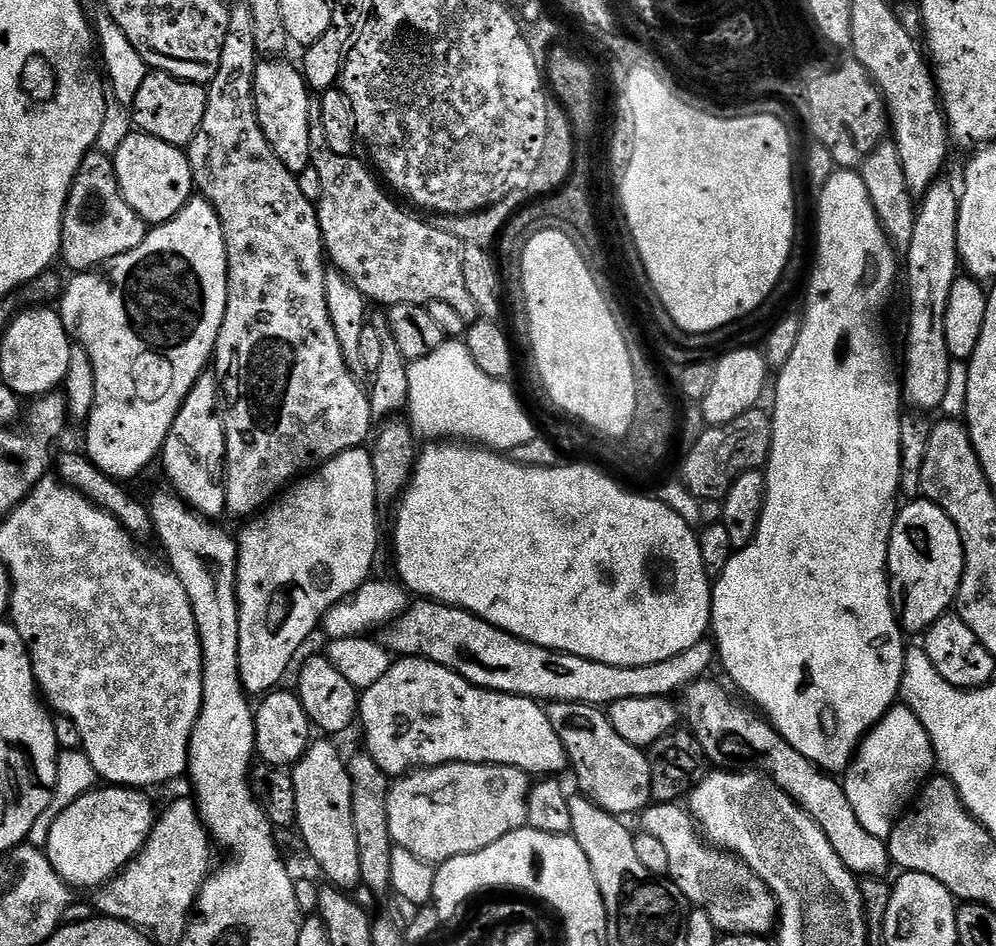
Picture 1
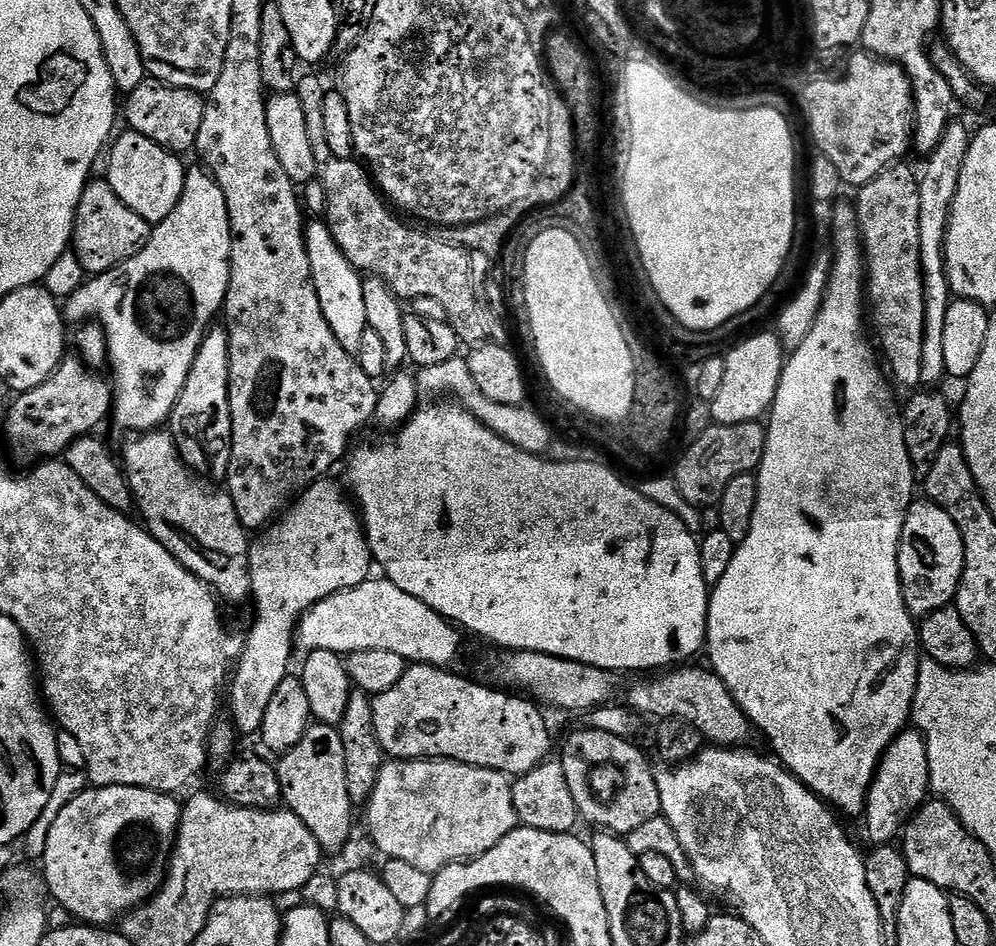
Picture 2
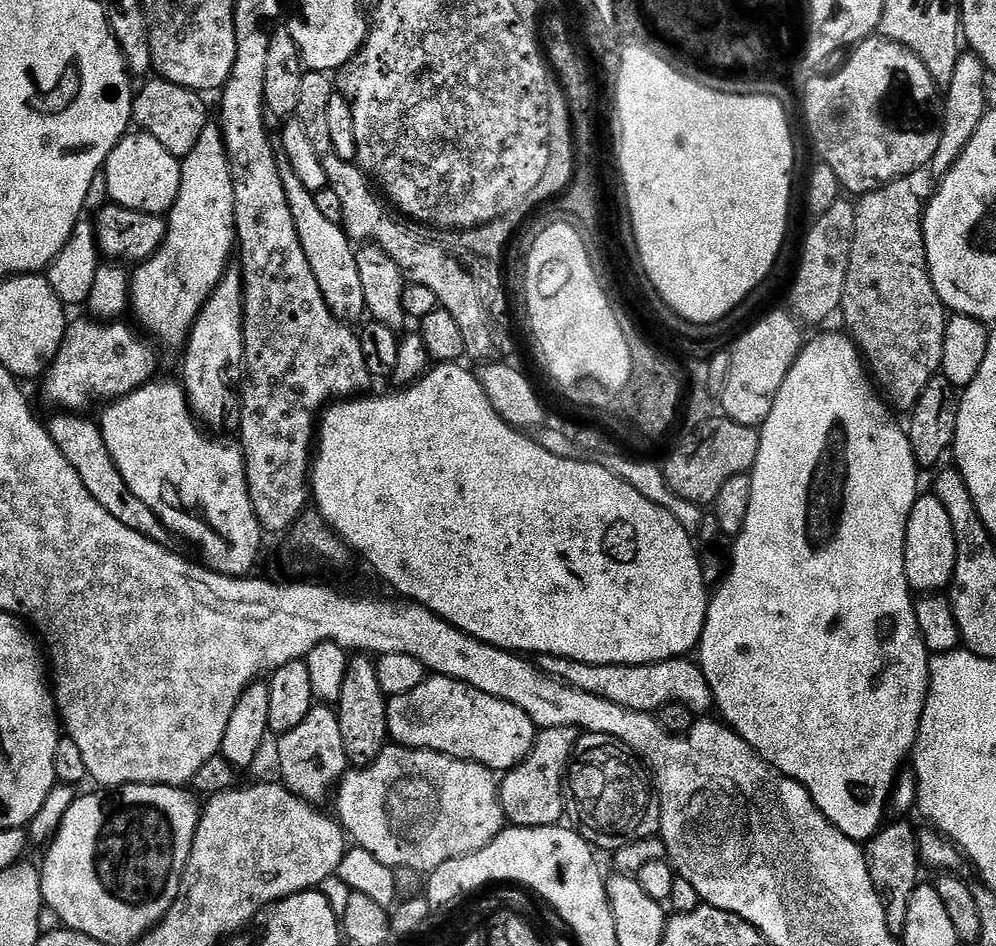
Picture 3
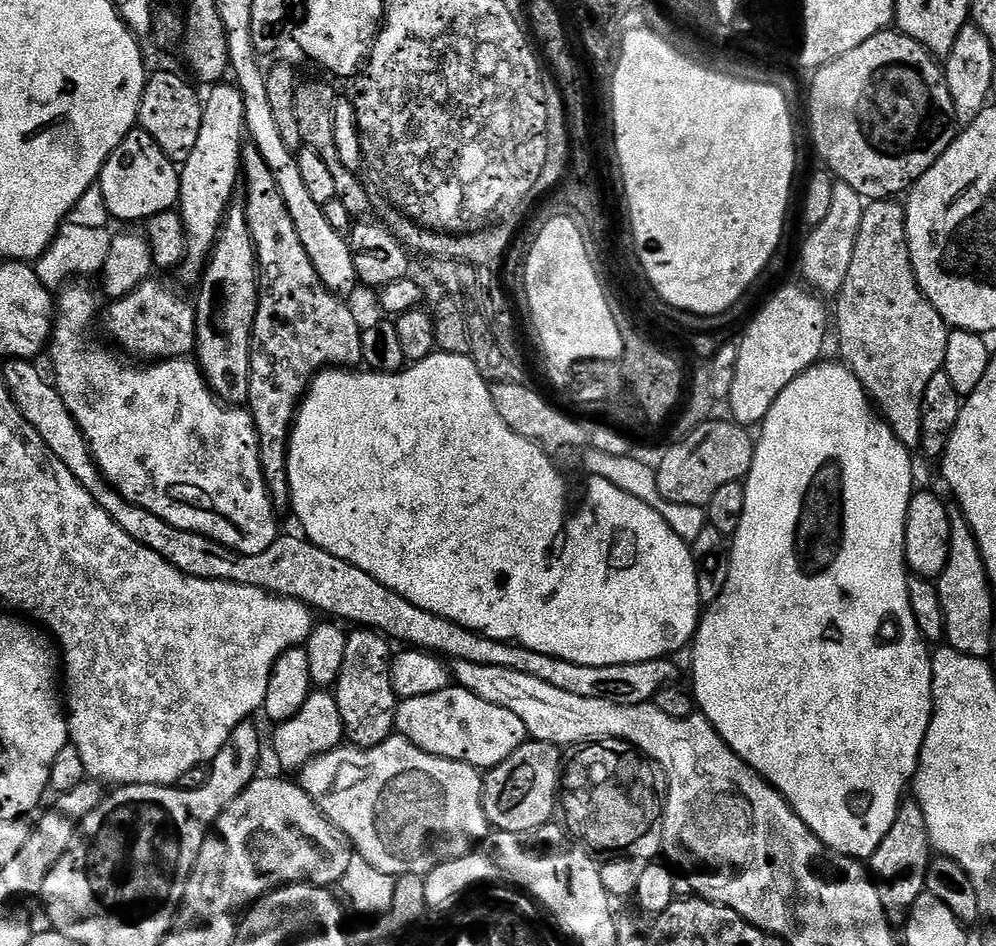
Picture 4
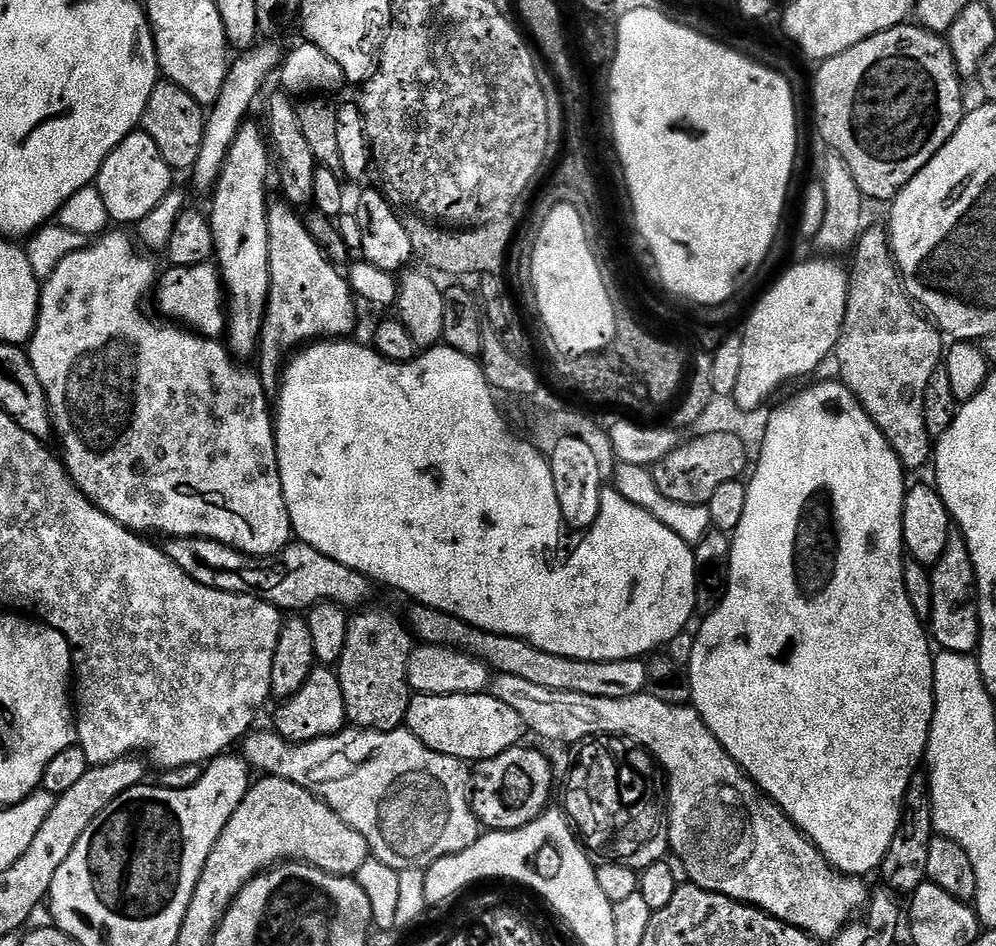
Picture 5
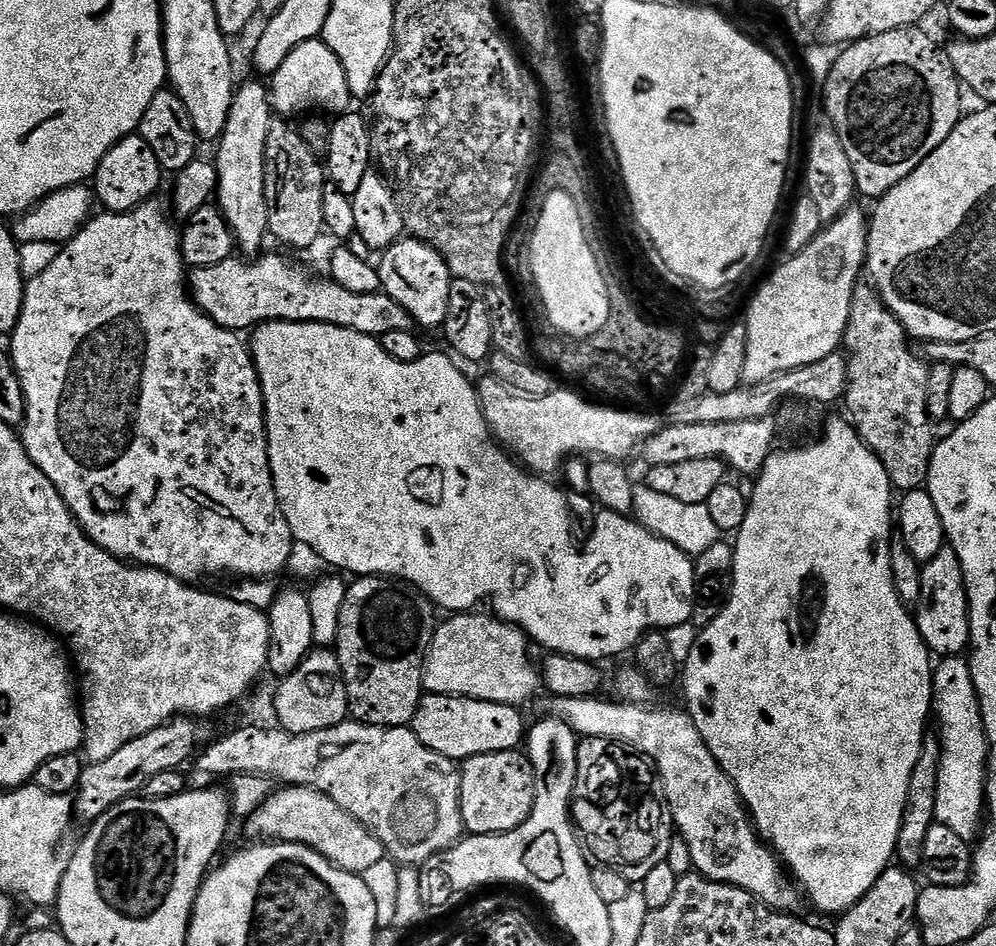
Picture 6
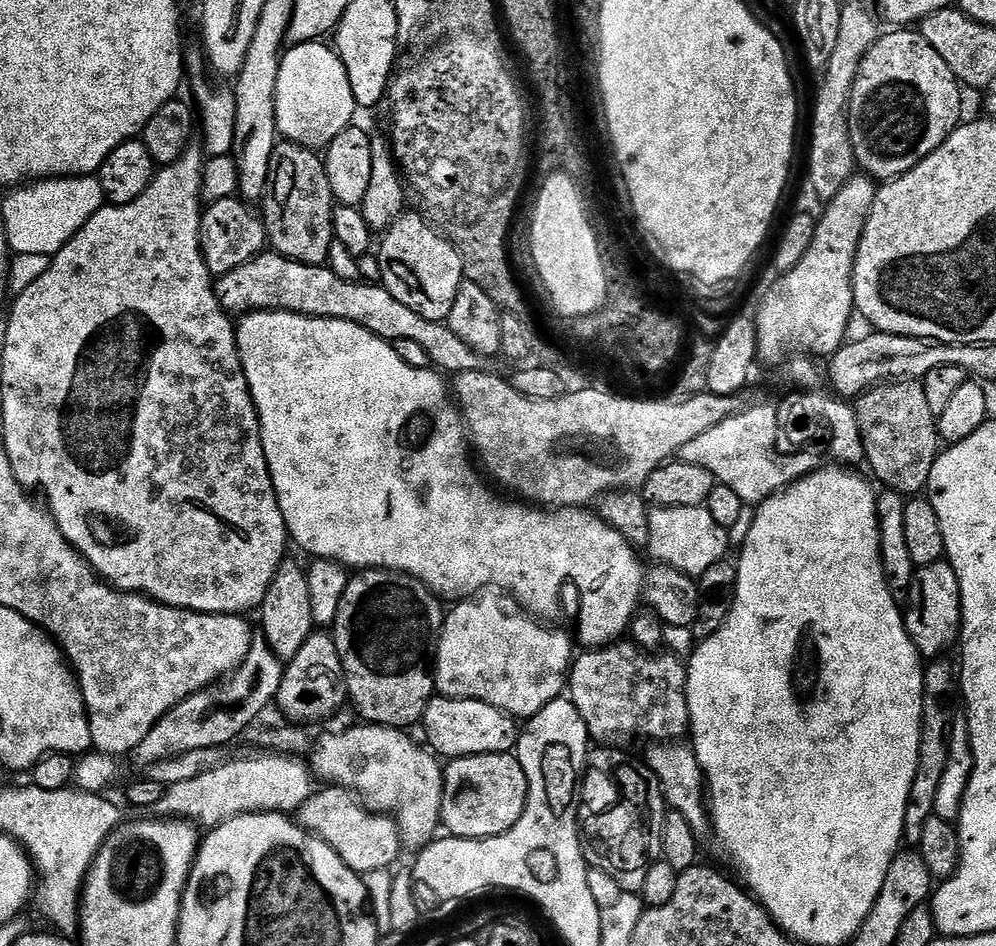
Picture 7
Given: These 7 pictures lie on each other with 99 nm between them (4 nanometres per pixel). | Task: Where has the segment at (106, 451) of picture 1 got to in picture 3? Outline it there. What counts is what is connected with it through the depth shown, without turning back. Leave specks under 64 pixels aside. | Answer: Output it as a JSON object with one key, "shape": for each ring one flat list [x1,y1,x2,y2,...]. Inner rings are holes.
{"shape":[[209,122,202,130,194,150,180,160,180,189,172,211,167,213,168,233,162,246,149,260,130,276,130,312,136,315,135,323,153,341,160,340,168,348,183,349,188,343,194,322,202,306,210,298,214,286,223,278,229,267,228,255,233,255,236,244,236,211,234,210,234,182,228,165,228,151,219,123]]}

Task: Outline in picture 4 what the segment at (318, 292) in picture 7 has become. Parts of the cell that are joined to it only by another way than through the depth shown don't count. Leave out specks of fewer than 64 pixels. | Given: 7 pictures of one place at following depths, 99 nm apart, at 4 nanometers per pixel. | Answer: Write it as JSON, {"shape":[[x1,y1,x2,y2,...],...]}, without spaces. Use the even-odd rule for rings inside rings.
{"shape":[[149,278,120,300,103,309,104,332,121,353,129,352,140,362,159,362,188,358,196,351,196,305,157,278]]}

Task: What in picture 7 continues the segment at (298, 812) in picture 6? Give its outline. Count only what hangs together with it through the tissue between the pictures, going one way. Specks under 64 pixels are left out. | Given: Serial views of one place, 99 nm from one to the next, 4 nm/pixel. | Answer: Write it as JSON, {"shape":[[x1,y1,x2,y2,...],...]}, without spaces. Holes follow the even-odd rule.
{"shape":[[324,786,321,792,320,789,313,791,312,797,301,806,298,820,308,831,322,837,336,851,338,858,350,866,350,870,361,874,391,869,391,864,402,853,396,821,387,814,373,812,355,792,349,792,347,788]]}

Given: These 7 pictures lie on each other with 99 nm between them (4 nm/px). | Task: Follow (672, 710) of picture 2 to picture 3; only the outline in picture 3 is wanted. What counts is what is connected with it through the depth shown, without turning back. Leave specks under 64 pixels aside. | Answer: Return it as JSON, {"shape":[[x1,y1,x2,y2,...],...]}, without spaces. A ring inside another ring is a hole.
{"shape":[[540,656,538,667,555,680,563,680,586,694,606,698,606,702,614,702,626,710,654,714,667,704,681,704,693,714,708,714,714,708,712,691,704,672,692,658,663,660,657,664,587,664,561,656]]}

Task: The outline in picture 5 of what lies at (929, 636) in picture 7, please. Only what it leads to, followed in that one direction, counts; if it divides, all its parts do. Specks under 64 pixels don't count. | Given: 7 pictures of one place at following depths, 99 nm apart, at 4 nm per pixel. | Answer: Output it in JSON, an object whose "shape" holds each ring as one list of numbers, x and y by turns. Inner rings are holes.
{"shape":[[954,526,950,530,950,534,946,538,946,550,942,550,942,558,938,558,938,562,931,565,930,571,932,574,932,585,934,586,934,606,932,607,932,618,930,621,931,639,935,641,937,645,940,643,939,647,946,652,962,652,965,654,975,653,980,647,980,610,978,607,977,597,974,595,976,590,976,575,974,574,974,566,972,565,972,559,970,558,970,550,964,541,964,533,961,532,959,528]]}

